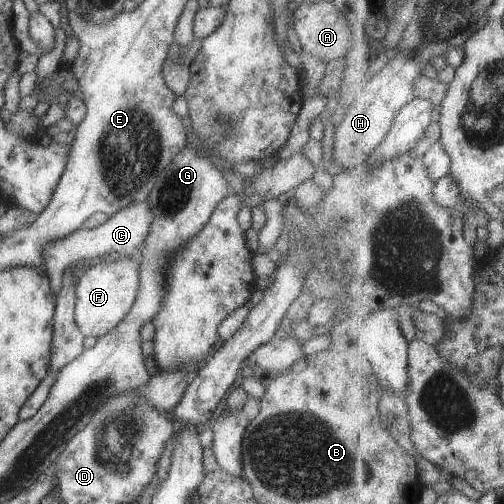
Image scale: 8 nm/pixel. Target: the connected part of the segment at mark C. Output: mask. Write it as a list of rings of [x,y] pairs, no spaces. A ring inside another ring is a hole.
[[[140,200],[126,204],[126,207],[121,207],[99,226],[92,229],[79,228],[65,235],[64,238],[47,243],[40,253],[44,262],[44,270],[50,280],[52,293],[56,296],[59,292],[65,268],[78,267],[84,260],[109,258],[109,256],[130,256],[136,258],[140,265],[140,248],[149,232],[151,223],[151,207],[147,201]]]

